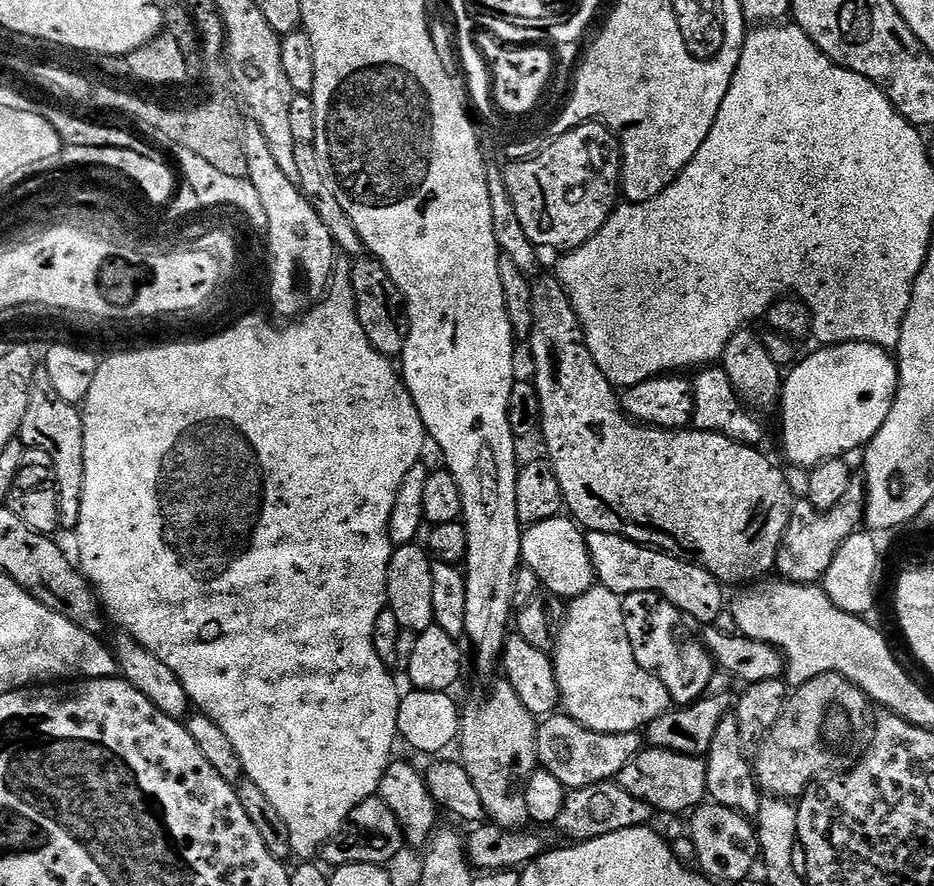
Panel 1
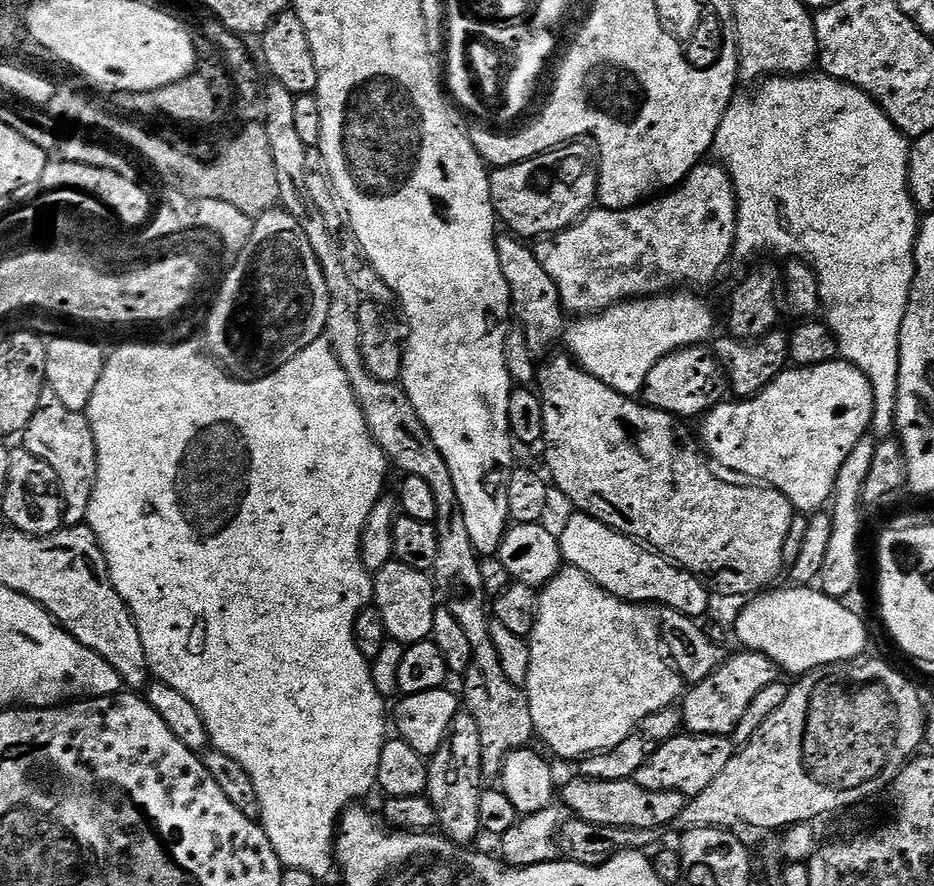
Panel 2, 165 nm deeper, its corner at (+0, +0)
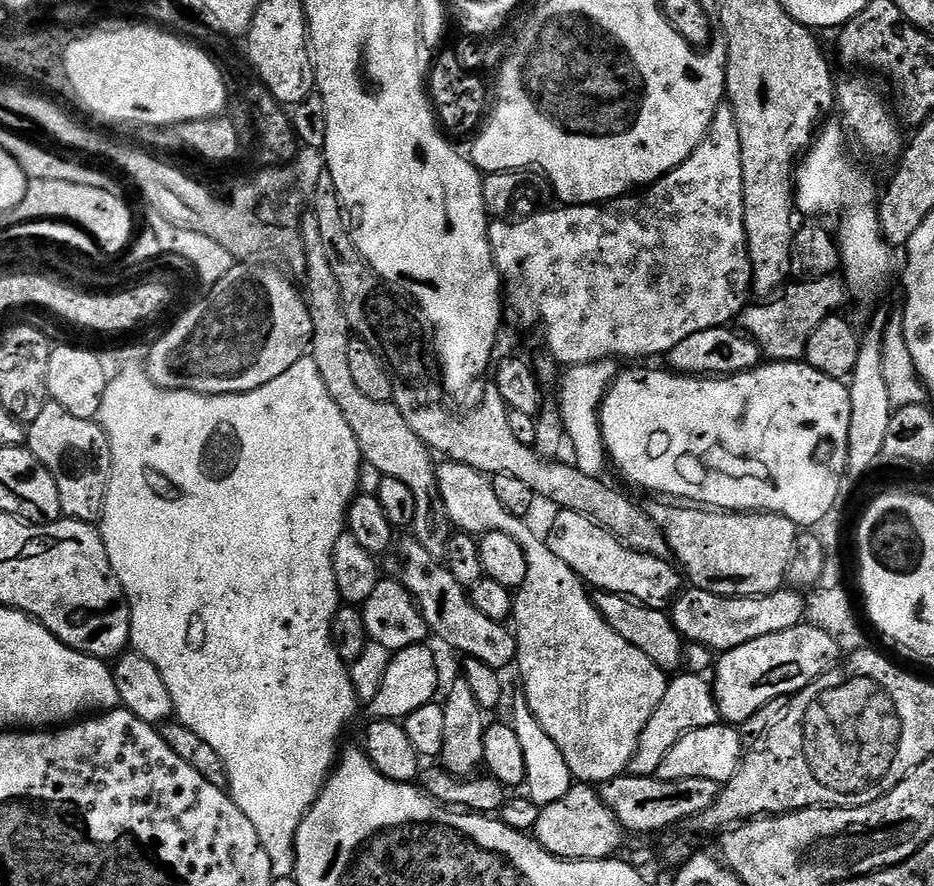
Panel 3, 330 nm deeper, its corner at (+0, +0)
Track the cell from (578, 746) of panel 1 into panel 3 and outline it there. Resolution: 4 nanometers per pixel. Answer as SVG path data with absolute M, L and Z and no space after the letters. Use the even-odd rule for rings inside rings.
M692 672L673 675L669 679L666 694L662 694L662 702L658 702L650 722L646 722L646 730L642 730L638 738L638 746L628 763L627 775L655 776L658 766L662 766L662 758L666 758L670 746L674 746L682 734L718 723L721 723L720 711L711 683L704 676L696 676Z

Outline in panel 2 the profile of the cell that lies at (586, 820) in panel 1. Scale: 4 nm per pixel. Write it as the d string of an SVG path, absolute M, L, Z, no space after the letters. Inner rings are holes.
M573 775L573 780L563 781L559 789L558 796L563 807L577 820L594 822L594 826L622 826L623 828L633 828L634 830L650 830L655 828L663 830L664 827L675 825L676 819L682 814L682 810L688 805L689 797L684 796L678 790L646 790L646 786L638 786L635 779L615 780L606 782L605 780L591 780L585 776Z

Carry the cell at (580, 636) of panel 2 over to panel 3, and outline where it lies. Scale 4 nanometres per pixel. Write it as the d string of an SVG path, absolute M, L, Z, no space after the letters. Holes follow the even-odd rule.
M444 462L437 467L436 477L440 503L444 505L453 529L470 532L477 538L485 532L510 534L518 546L522 546L522 554L526 554L526 578L522 586L515 589L512 606L516 664L520 668L520 680L524 683L522 695L528 700L542 730L546 730L546 734L554 738L554 746L562 750L562 758L566 758L566 766L570 766L573 781L599 786L625 775L638 746L638 738L642 730L646 730L646 722L650 722L658 702L662 702L662 694L666 694L669 677L658 665L650 662L638 646L630 646L630 642L626 642L626 638L622 638L622 634L602 618L595 599L590 595L589 585L574 574L574 570L554 554L554 550L550 550L543 535L532 533L525 517L510 514L510 510L498 502L498 494L494 494L494 486L485 473L475 472L465 464Z

